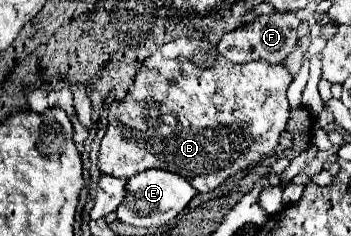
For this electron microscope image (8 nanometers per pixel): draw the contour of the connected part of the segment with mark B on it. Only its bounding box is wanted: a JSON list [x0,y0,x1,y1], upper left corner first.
[98,55,292,193]

